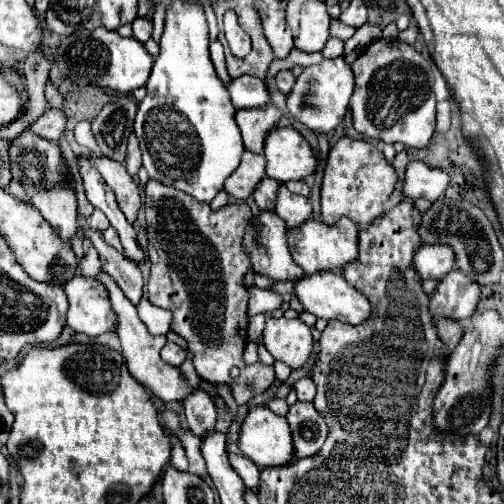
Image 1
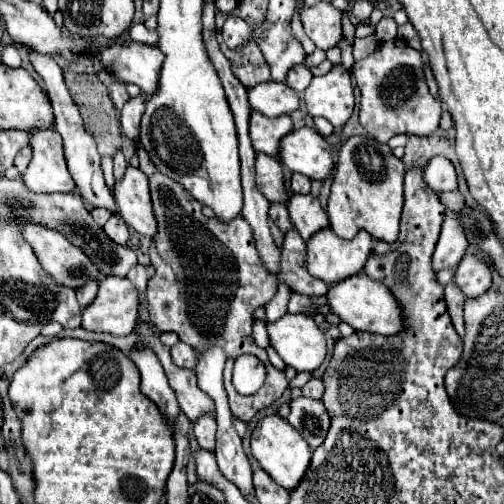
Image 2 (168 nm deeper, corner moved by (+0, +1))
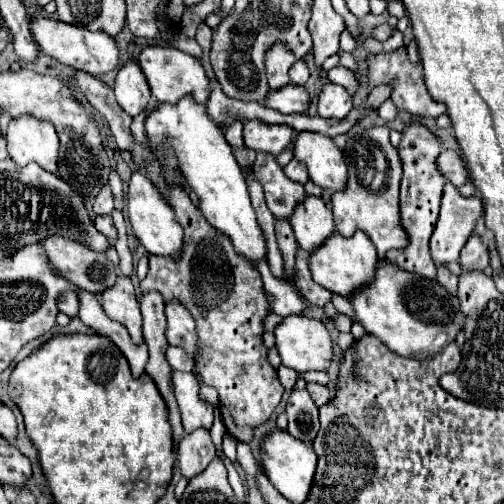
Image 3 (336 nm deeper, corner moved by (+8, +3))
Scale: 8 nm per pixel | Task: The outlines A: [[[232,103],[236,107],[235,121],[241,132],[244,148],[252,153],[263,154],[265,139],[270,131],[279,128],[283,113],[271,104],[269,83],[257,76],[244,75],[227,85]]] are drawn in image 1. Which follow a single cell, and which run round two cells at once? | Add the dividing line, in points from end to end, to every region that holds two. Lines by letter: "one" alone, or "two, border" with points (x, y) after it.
A: two, border (271, 104), (259, 107), (245, 107), (237, 110)

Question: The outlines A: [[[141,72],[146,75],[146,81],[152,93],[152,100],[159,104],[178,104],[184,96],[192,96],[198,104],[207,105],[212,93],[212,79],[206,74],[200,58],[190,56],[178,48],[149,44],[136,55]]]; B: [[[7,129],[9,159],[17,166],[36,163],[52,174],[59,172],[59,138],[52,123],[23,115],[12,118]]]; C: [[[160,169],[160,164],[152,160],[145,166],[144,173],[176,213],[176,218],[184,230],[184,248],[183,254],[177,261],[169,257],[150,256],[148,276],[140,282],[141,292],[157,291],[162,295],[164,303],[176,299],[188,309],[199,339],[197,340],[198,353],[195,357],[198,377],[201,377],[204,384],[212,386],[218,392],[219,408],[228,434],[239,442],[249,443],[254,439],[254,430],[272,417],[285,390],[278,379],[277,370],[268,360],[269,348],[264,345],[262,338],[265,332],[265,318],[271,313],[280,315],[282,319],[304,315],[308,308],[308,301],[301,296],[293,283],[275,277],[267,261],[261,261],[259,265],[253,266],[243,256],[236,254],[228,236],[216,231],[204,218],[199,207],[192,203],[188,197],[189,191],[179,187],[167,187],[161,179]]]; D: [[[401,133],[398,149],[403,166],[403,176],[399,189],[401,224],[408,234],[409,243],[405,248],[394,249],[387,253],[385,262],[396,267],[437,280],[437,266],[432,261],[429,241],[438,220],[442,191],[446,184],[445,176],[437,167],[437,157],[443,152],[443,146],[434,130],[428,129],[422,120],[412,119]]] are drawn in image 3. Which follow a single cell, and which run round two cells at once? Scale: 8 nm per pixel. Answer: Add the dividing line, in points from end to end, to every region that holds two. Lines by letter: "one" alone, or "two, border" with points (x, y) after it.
A: one
B: one
C: two, border (255, 266), (261, 276), (263, 290), (272, 312)
D: one

